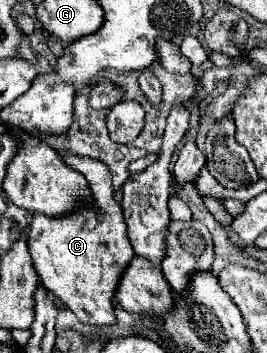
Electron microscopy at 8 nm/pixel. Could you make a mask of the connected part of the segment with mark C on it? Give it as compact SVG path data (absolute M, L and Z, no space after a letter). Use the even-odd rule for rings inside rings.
M58 150L58 154L68 166L86 176L94 206L84 206L58 218L32 214L32 222L28 228L28 248L36 272L40 276L40 282L44 282L44 286L56 298L60 298L60 302L68 306L82 324L116 324L112 296L120 274L134 256L134 250L126 236L126 222L120 204L114 200L112 174L108 166L100 160L66 154L62 150Z

